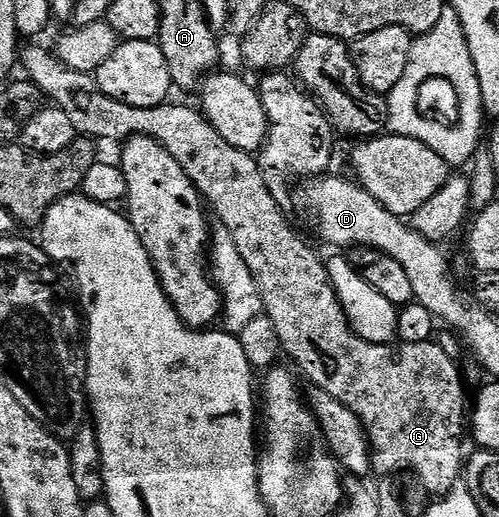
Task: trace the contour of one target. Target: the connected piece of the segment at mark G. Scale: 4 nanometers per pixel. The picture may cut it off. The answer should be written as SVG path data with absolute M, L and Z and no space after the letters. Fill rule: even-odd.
M30 43L27 49L25 46L21 50L21 68L26 68L25 76L40 89L43 98L72 119L75 134L99 142L117 143L124 143L130 137L154 137L168 151L168 155L172 155L172 159L184 167L184 175L188 175L212 213L214 208L218 216L217 224L232 235L236 251L240 251L244 263L248 263L248 271L252 271L262 296L264 316L272 319L276 335L280 335L283 354L295 361L293 364L297 372L303 378L306 376L310 385L328 391L332 399L340 399L340 403L356 411L360 423L364 423L370 440L370 454L374 456L373 472L389 475L403 472L409 467L414 476L422 480L427 494L445 495L453 491L464 477L462 428L465 430L468 425L468 401L466 405L462 373L457 363L438 346L439 342L377 345L360 339L344 315L340 299L330 282L326 261L318 258L317 251L290 226L286 218L287 210L276 203L272 191L268 191L268 183L264 183L264 175L260 175L255 154L232 147L232 143L222 138L220 131L216 131L216 127L212 127L212 123L208 123L206 116L197 108L189 109L186 105L173 103L132 107L128 103L120 103L120 99L104 95L91 74L69 69L51 50L49 53L38 44L42 43Z

